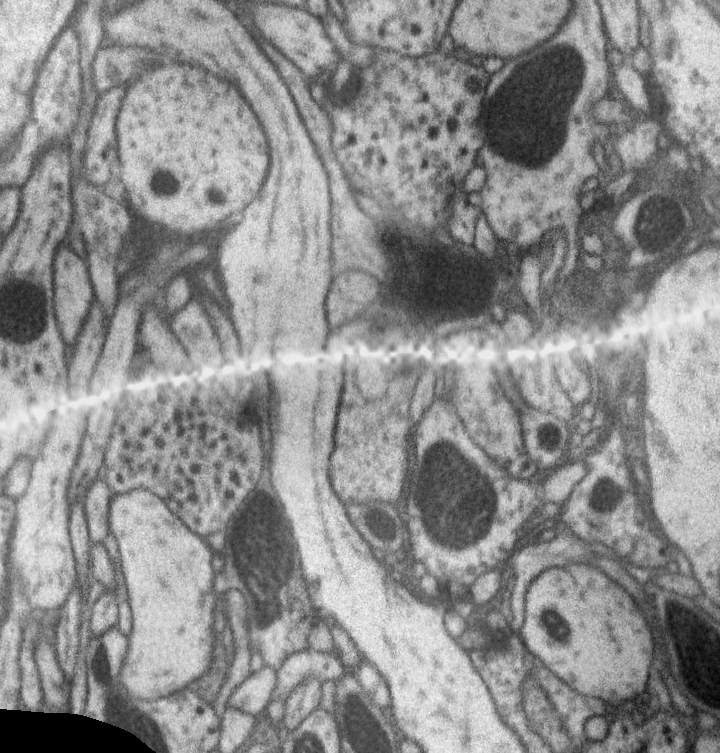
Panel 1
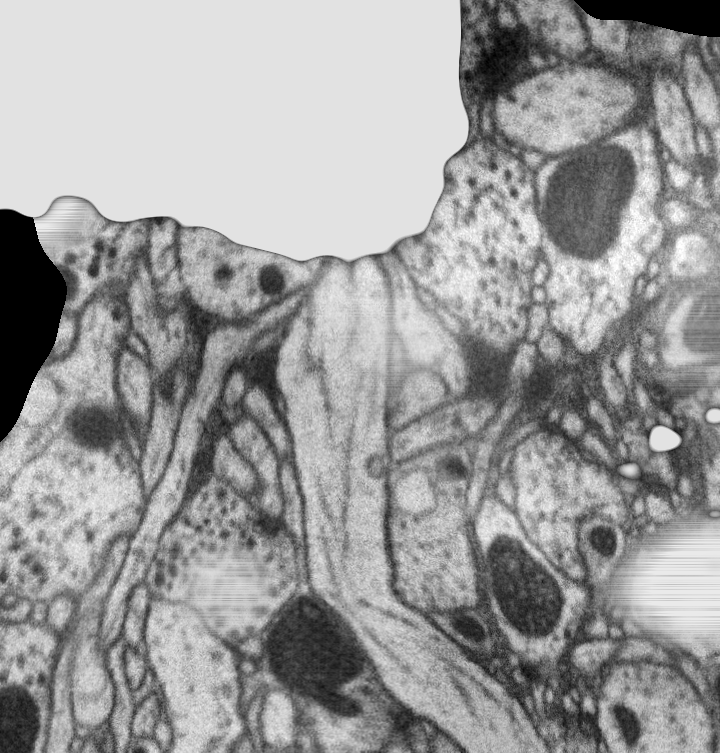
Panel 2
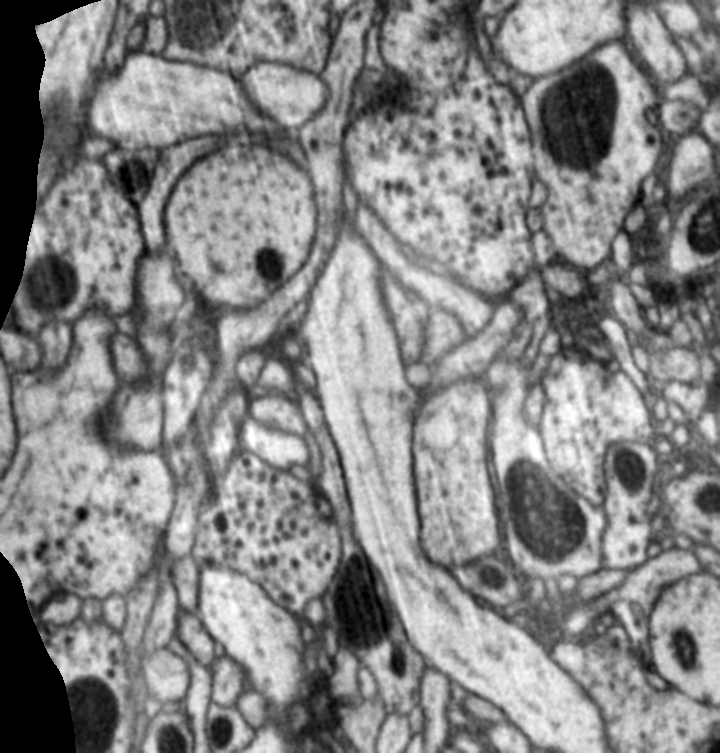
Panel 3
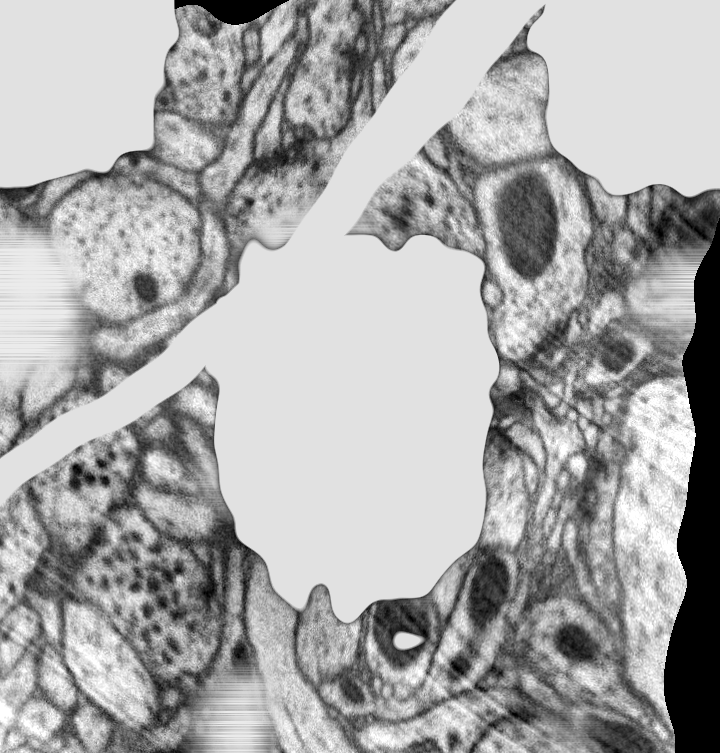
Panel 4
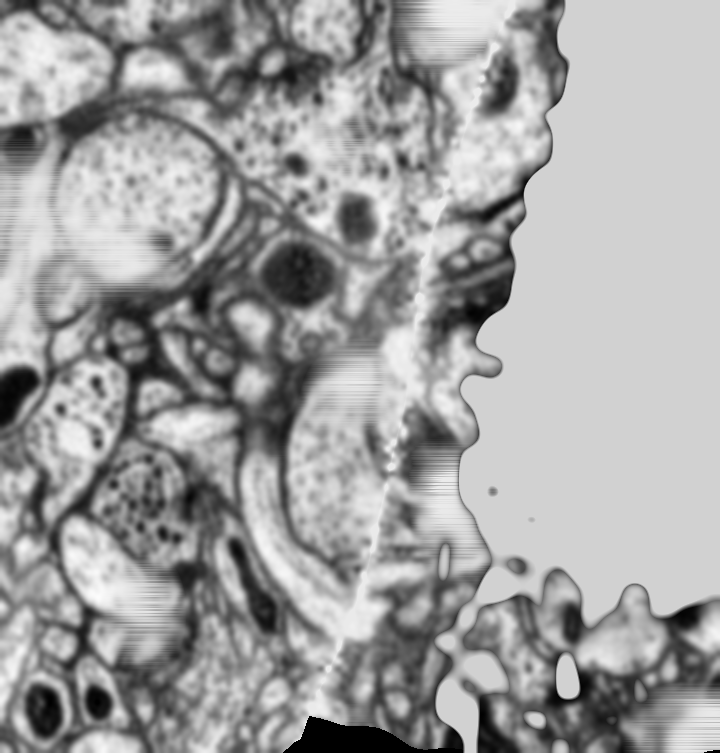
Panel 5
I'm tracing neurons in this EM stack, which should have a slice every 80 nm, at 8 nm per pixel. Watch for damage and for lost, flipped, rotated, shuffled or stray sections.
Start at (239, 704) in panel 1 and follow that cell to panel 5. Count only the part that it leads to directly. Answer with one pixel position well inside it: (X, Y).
(274, 695)

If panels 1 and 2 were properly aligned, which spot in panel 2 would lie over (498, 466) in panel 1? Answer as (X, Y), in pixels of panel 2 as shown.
(560, 565)

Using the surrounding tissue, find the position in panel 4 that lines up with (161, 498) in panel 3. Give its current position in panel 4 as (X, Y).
(34, 527)

